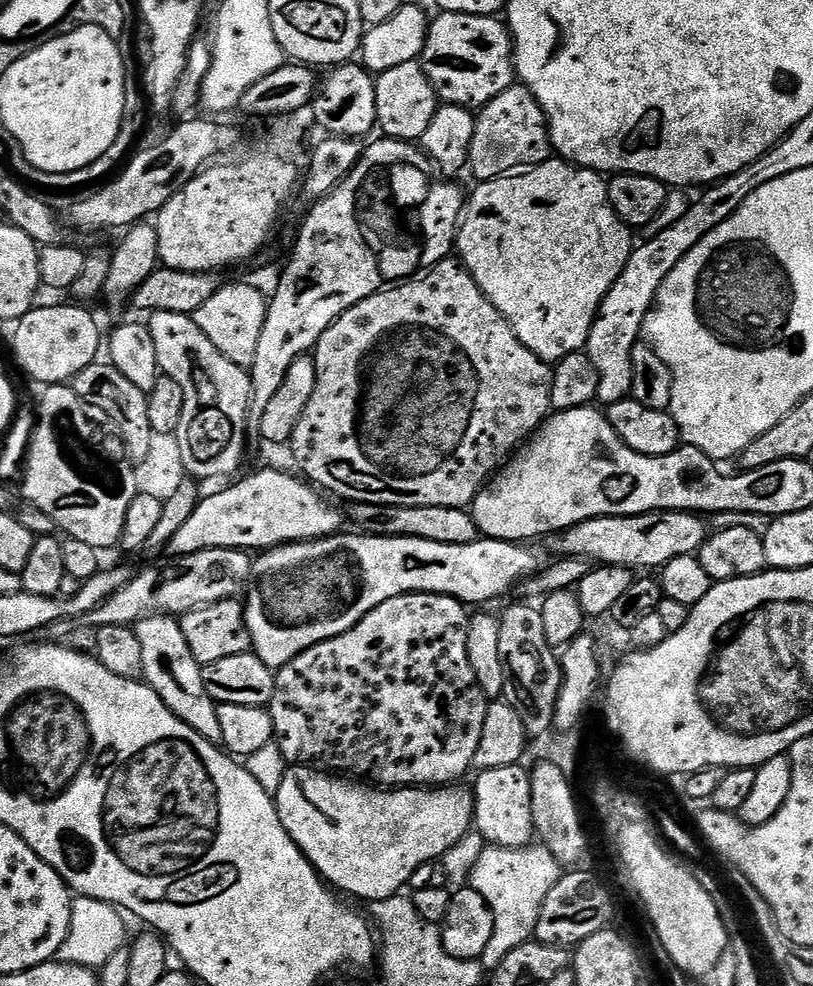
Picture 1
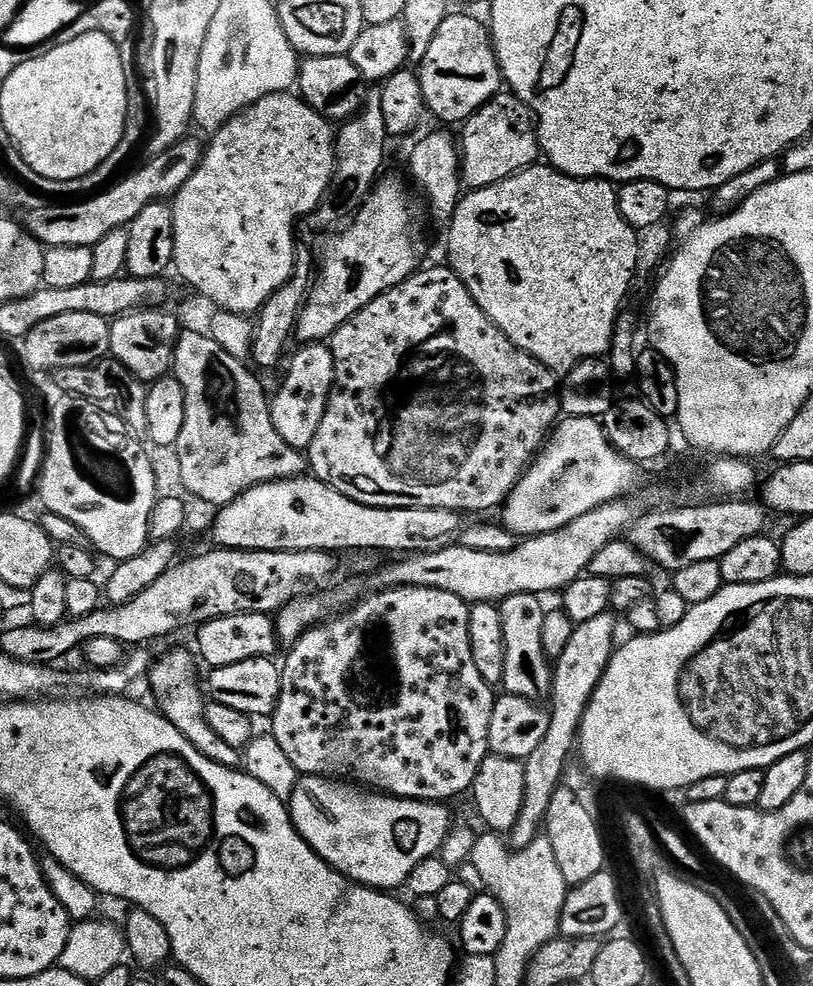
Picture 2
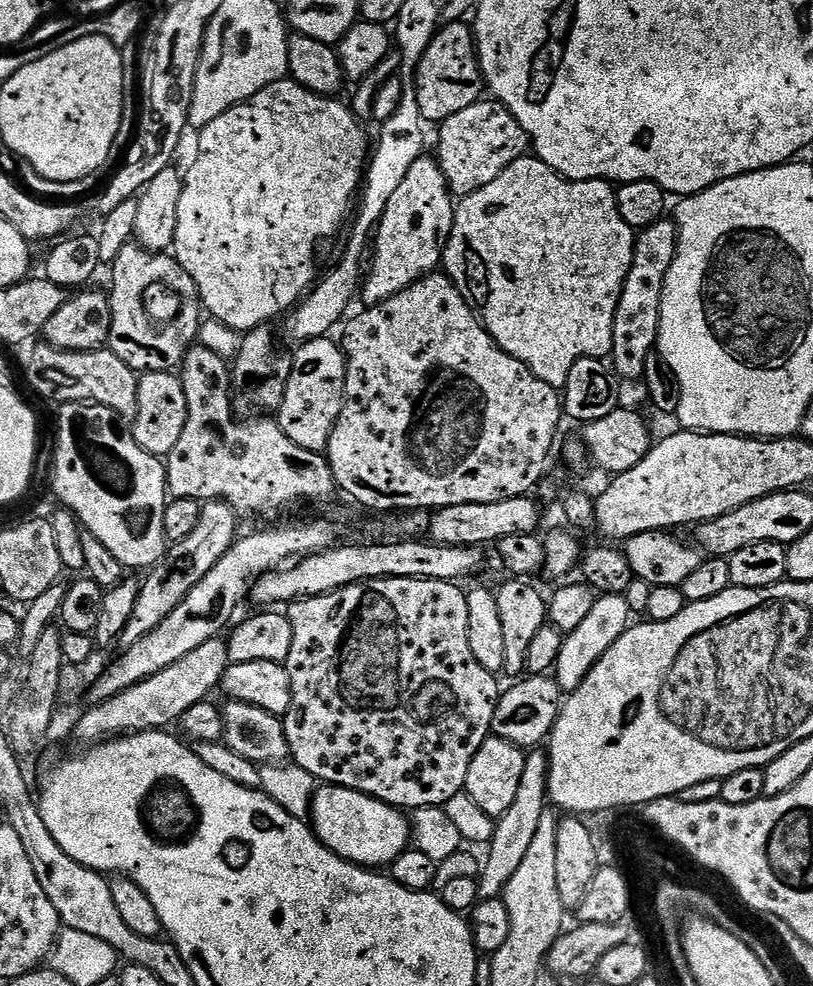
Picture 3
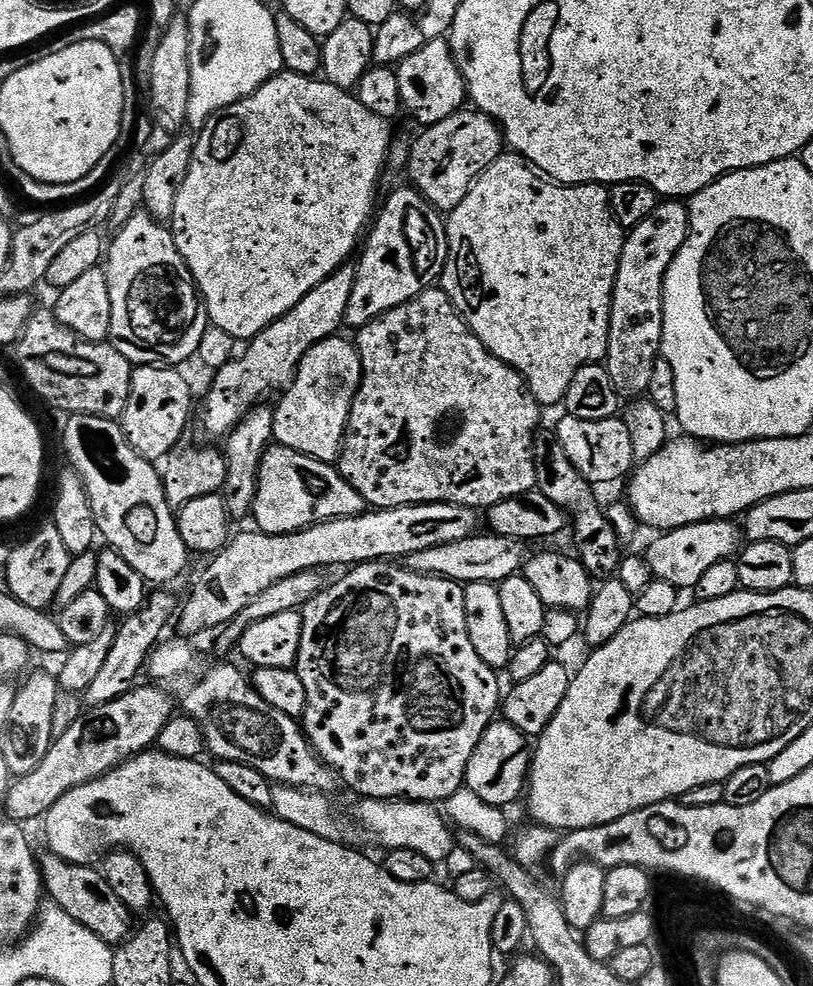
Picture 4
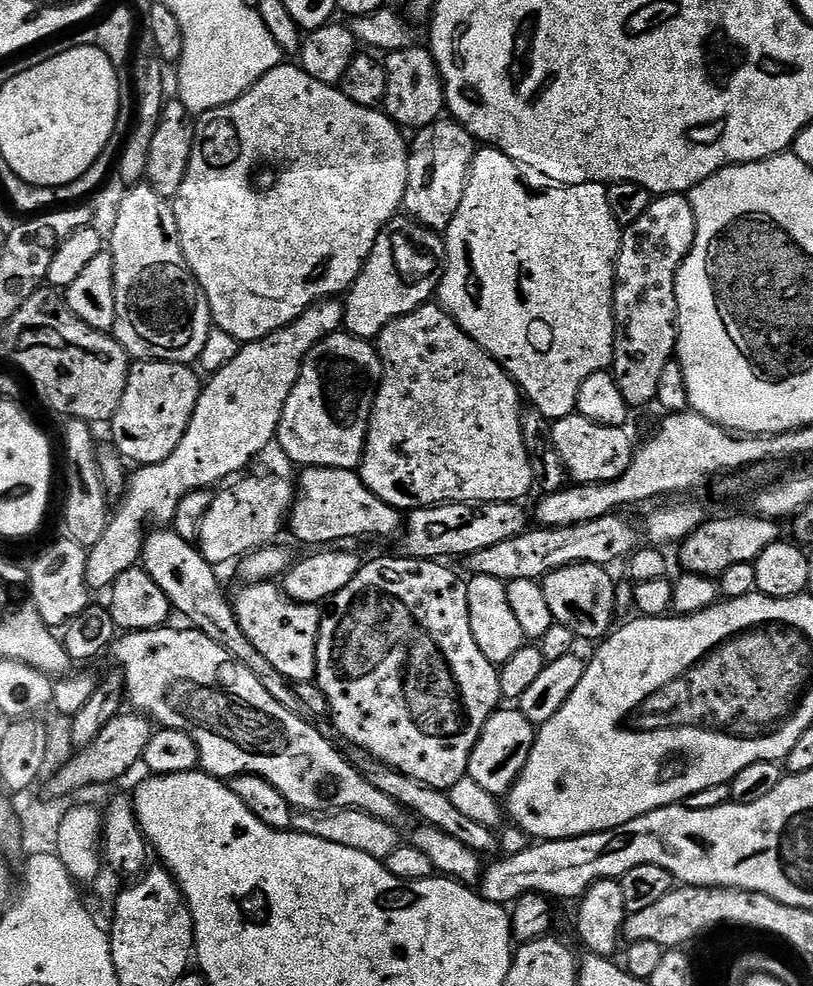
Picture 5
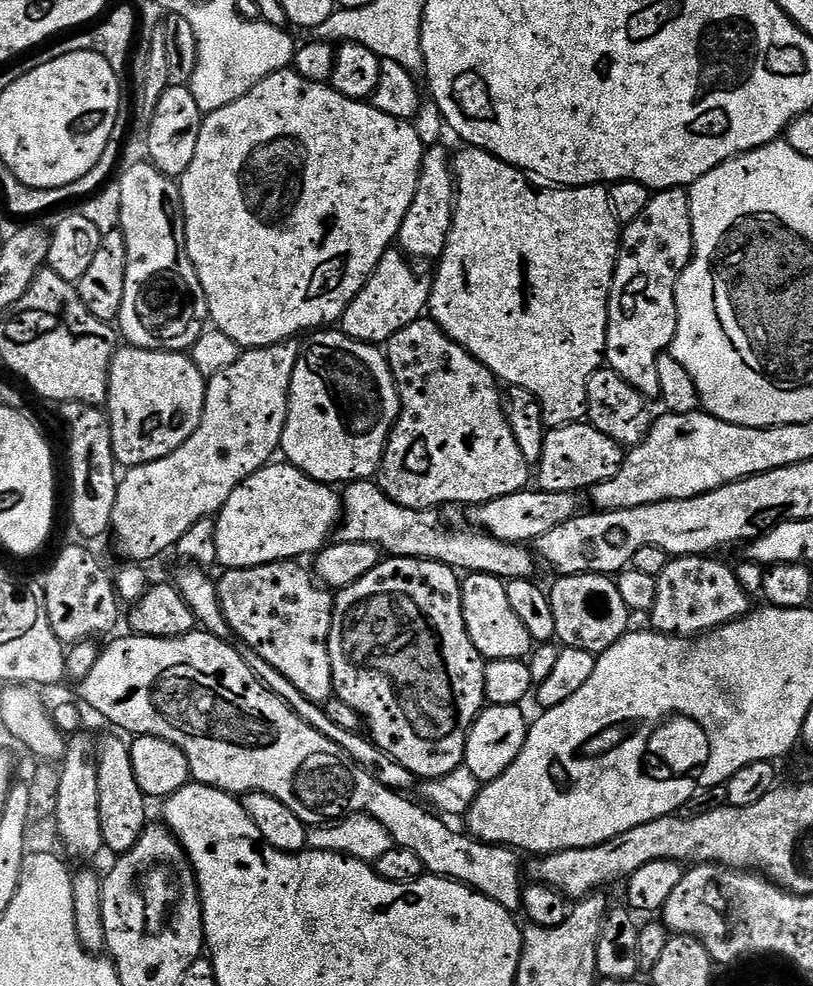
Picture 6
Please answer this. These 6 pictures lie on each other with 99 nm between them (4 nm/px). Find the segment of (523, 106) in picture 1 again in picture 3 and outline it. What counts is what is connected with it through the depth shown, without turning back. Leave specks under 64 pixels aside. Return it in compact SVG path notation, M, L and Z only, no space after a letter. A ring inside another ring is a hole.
M481 98L466 106L466 110L458 110L458 114L443 120L439 128L440 141L436 144L434 159L448 183L448 191L456 198L474 194L474 190L486 186L486 182L494 182L510 162L525 155L530 148L526 130L522 130L518 118L495 98Z

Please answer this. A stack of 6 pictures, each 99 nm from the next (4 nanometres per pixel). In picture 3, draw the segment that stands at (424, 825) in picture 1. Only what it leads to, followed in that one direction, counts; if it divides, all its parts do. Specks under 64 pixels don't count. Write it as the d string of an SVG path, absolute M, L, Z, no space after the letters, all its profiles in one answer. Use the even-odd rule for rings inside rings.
M324 784L313 791L310 824L320 843L325 844L344 860L350 861L351 864L359 864L362 868L380 870L383 869L383 864L384 867L390 866L413 843L409 817L401 809L392 808L386 802L375 800L373 796L349 788L338 788L335 784Z

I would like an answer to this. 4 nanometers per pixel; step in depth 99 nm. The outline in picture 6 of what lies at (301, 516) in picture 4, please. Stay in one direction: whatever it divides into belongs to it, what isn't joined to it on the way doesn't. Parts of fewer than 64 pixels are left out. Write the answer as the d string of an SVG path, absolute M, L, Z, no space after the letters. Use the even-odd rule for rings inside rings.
M355 480L342 492L342 523L338 528L338 539L342 542L370 542L392 558L409 556L411 560L436 560L464 574L484 572L488 576L499 576L505 582L537 575L538 560L531 547L502 542L483 530L463 532L460 528L447 528L440 514L436 510L407 508L391 500L380 489L379 483Z

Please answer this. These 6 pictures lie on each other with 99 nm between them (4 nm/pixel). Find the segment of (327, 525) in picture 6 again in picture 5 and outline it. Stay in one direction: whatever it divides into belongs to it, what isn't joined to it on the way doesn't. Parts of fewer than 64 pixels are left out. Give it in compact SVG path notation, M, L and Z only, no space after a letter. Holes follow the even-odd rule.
M252 476L249 480L239 480L232 482L237 484L221 487L213 495L200 522L198 547L206 562L213 566L228 564L231 560L239 562L257 548L277 543L294 503L293 481L291 484L280 476Z

